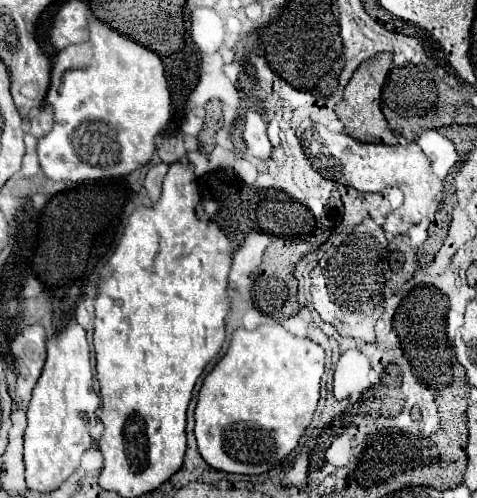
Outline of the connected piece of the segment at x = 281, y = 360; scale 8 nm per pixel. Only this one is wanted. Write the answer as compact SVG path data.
M264 324L256 330L238 328L232 334L226 356L204 378L196 404L196 440L202 458L228 474L262 474L276 468L302 438L318 404L320 378L324 374L324 350L308 338L290 334L280 324Z

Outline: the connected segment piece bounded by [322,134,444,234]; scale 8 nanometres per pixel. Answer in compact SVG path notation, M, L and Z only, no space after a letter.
M328 134L324 138L322 152L322 176L344 186L356 188L358 192L380 192L387 187L396 187L404 192L404 206L390 214L384 230L402 230L406 234L412 224L418 224L424 216L430 216L430 210L436 208L440 190L444 182L438 180L432 172L430 160L424 156L418 144L408 146L384 146L384 144L364 144L356 142L348 134Z

